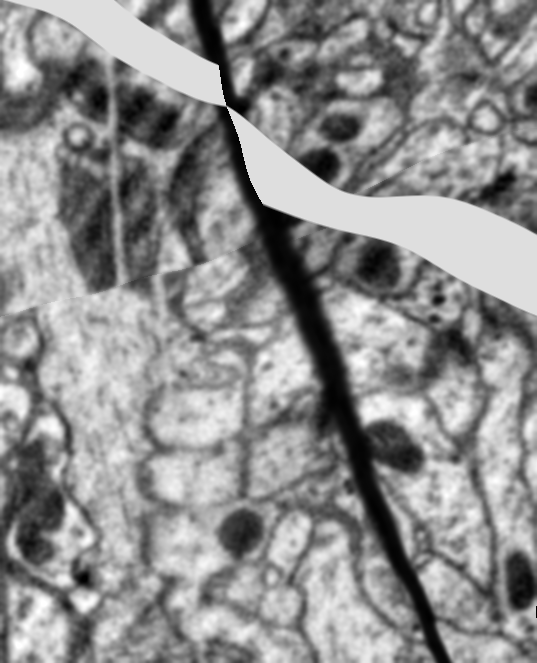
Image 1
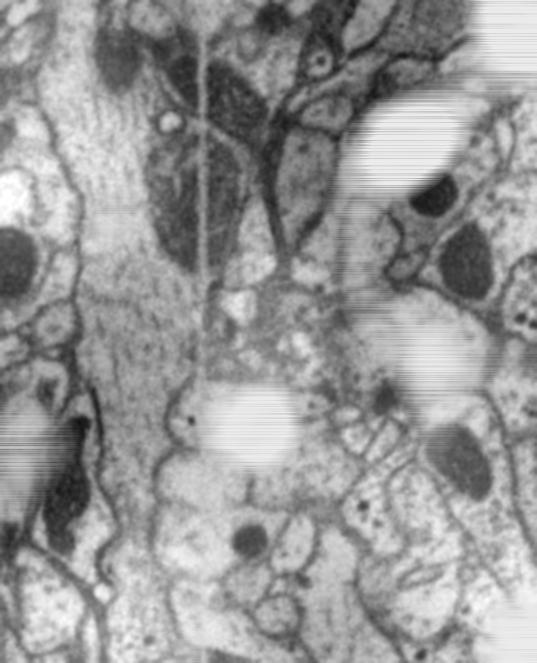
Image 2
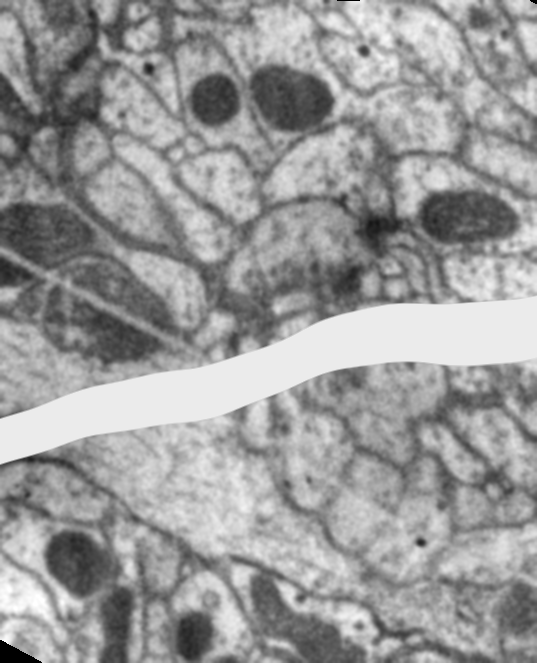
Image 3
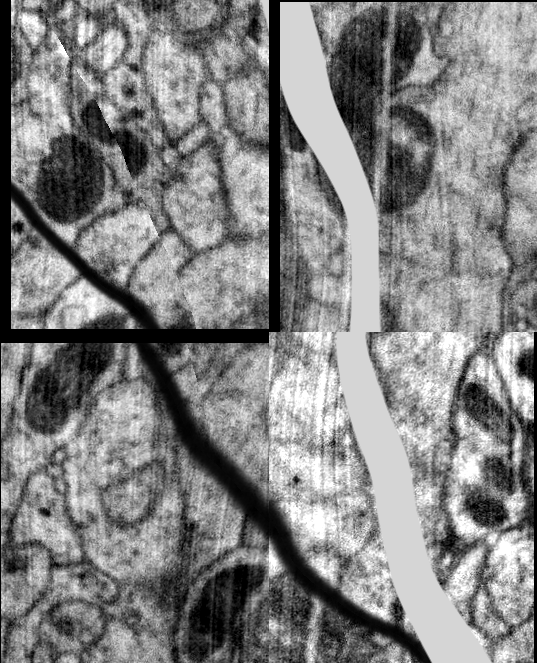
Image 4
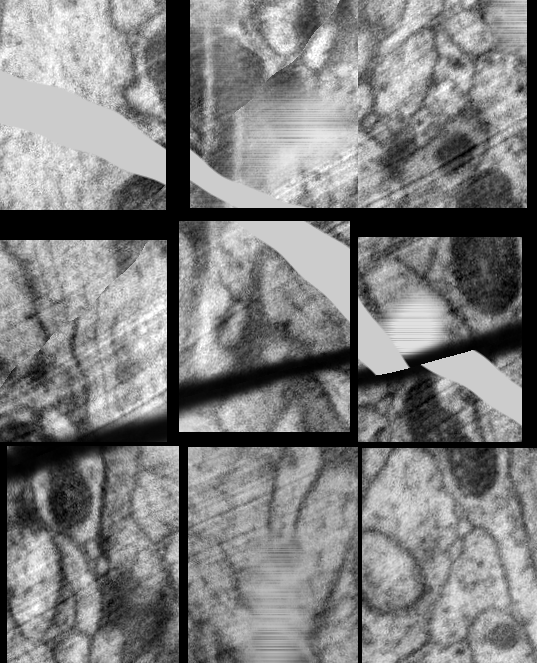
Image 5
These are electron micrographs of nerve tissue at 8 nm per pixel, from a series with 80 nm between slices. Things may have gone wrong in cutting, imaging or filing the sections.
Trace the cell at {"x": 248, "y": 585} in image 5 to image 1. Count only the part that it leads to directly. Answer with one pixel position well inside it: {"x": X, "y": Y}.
{"x": 284, "y": 605}

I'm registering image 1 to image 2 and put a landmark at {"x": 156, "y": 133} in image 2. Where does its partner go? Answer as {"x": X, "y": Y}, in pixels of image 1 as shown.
{"x": 65, "y": 150}

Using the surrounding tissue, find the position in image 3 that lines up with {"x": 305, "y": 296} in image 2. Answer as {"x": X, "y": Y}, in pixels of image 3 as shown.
{"x": 245, "y": 258}

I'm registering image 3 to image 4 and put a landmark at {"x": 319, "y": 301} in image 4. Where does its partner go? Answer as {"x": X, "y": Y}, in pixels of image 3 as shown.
{"x": 232, "y": 348}

